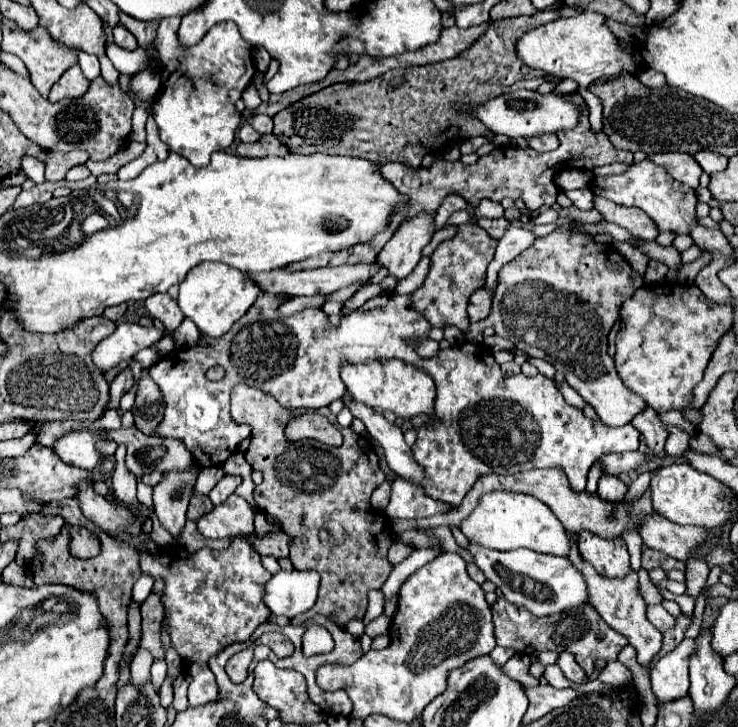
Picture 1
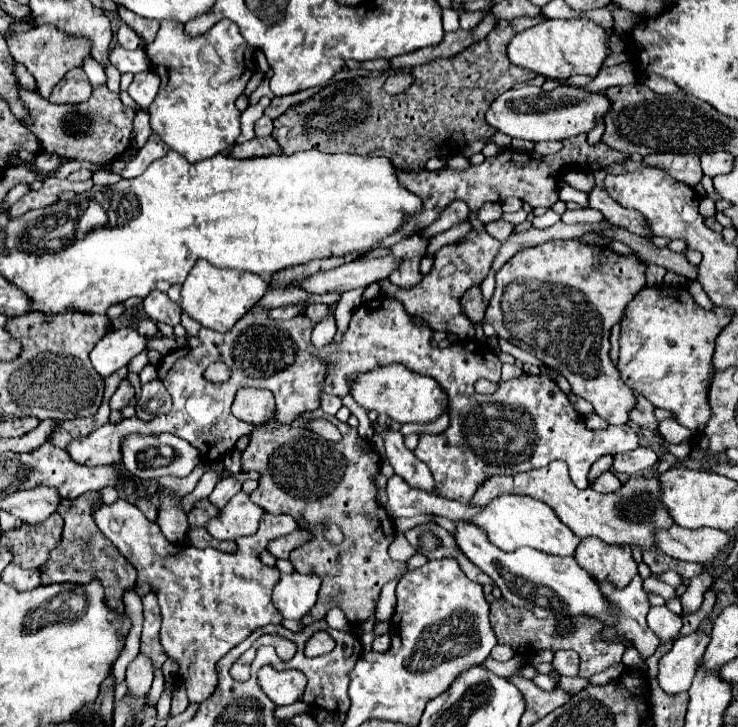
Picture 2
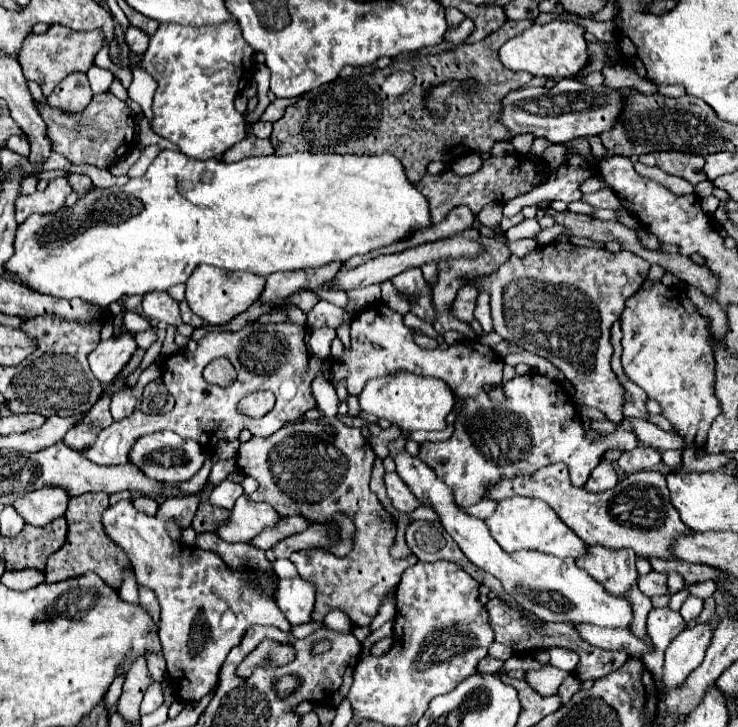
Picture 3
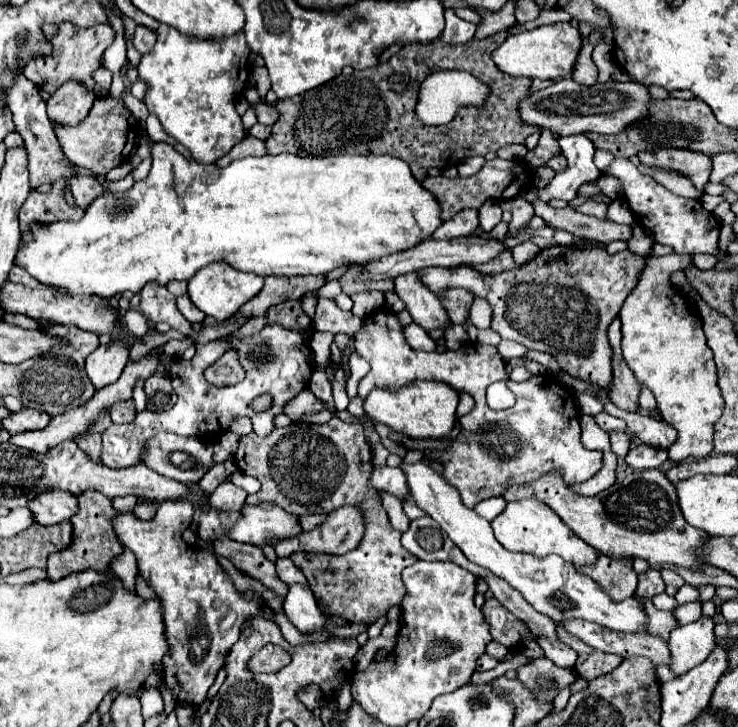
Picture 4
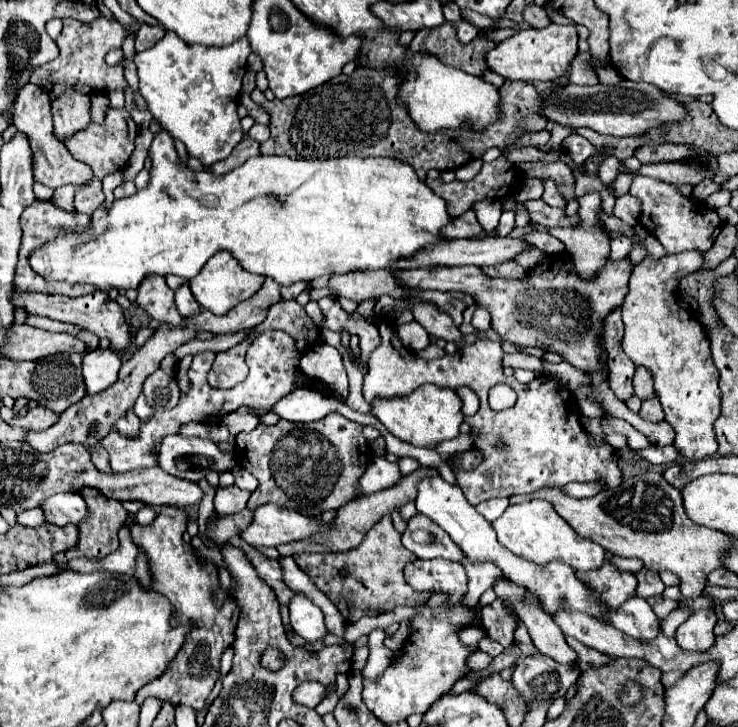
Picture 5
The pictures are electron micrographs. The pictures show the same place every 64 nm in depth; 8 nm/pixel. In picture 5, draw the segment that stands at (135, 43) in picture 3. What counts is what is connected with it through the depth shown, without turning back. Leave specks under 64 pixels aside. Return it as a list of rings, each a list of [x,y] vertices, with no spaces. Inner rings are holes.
[[[142,24],[136,32],[136,52],[142,52],[146,48],[150,48],[152,44],[156,44],[160,38],[164,38],[166,30],[162,26],[148,26]]]

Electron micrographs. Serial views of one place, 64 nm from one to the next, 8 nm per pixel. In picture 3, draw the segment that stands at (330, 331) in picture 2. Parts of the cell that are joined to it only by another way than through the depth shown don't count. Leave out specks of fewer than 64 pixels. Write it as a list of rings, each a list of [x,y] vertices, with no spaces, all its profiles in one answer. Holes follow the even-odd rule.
[[[328,327],[312,330],[308,344],[312,354],[316,355],[323,363],[327,363],[326,358],[330,355],[331,343],[337,337],[336,330]]]

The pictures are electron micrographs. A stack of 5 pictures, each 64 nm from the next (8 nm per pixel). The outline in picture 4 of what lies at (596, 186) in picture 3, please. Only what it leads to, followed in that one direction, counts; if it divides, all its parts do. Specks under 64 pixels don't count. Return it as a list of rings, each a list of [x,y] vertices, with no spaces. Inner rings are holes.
[[[600,176],[598,180],[596,180],[596,184],[600,186],[600,190],[608,196],[608,198],[612,198],[612,200],[616,200],[616,198],[622,198],[622,184],[620,184],[620,180],[618,178],[612,178],[612,176]]]

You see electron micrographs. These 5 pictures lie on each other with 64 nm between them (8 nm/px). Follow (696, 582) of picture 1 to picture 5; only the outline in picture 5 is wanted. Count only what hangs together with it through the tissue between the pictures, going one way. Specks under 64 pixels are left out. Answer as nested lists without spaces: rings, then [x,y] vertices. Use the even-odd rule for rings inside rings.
[[[676,610],[670,612],[664,620],[662,620],[662,634],[674,638],[676,636],[676,628],[690,616],[690,610]]]

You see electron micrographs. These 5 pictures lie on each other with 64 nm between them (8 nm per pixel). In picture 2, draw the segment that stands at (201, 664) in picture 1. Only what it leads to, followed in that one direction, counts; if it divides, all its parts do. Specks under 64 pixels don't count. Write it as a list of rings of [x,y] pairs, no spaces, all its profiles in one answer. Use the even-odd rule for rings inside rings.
[[[118,498],[112,506],[102,504],[94,516],[106,538],[138,570],[138,584],[150,584],[158,596],[162,608],[160,644],[178,664],[176,678],[186,688],[190,702],[200,704],[214,692],[218,660],[246,640],[250,632],[260,626],[282,624],[284,618],[272,604],[272,590],[280,580],[280,572],[264,566],[260,554],[272,540],[300,528],[292,516],[266,514],[256,534],[236,540],[238,550],[234,554],[168,542],[160,526],[150,522],[126,498]]]

